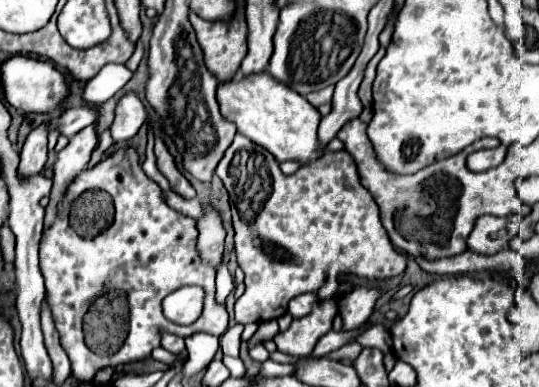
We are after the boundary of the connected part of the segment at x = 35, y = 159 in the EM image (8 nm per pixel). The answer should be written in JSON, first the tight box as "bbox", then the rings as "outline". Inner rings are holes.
{"bbox":[18,122,50,178],"outline":[[[44,122],[44,124],[36,126],[28,134],[28,138],[24,142],[24,148],[20,151],[20,162],[18,166],[18,176],[20,178],[34,176],[34,174],[40,174],[44,170],[44,164],[48,160],[48,156],[46,156],[48,124],[50,122]]]}

